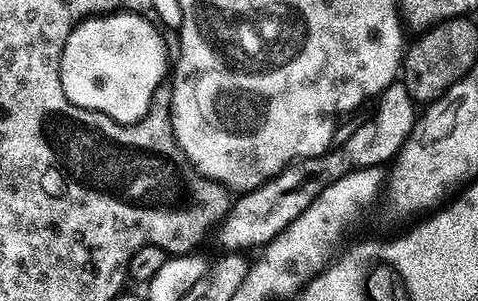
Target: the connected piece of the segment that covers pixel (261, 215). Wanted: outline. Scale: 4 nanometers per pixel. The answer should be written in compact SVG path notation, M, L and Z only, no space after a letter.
M403 84L388 86L375 99L376 115L372 118L368 130L360 134L360 138L352 138L341 150L329 149L328 153L319 158L301 158L287 166L280 174L269 182L264 182L258 188L241 193L235 199L231 210L219 229L220 242L228 252L247 252L251 246L263 248L275 240L285 228L334 180L346 176L362 168L375 166L387 167L388 161L399 155L400 149L406 144L410 132L418 117L418 104L410 96Z

